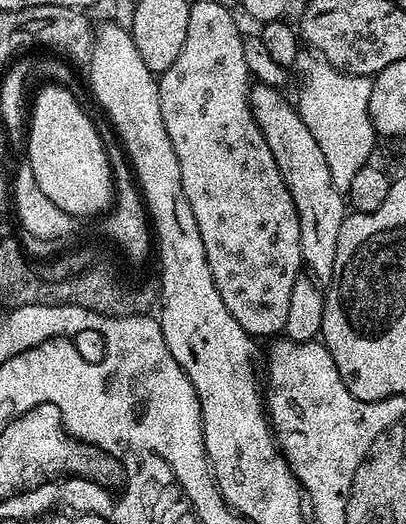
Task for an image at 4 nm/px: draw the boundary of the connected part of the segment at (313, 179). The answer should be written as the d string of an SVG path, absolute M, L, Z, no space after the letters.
M256 82L251 85L248 101L254 122L258 122L258 130L262 130L262 138L266 138L266 146L270 146L274 162L278 162L278 174L282 174L282 182L286 182L298 214L303 267L317 284L326 286L334 274L334 254L338 252L338 230L342 230L346 200L334 186L334 178L330 178L326 154L322 154L322 146L318 146L318 141L314 139L312 125L302 122L295 103L289 97L287 100L284 94L281 89Z

